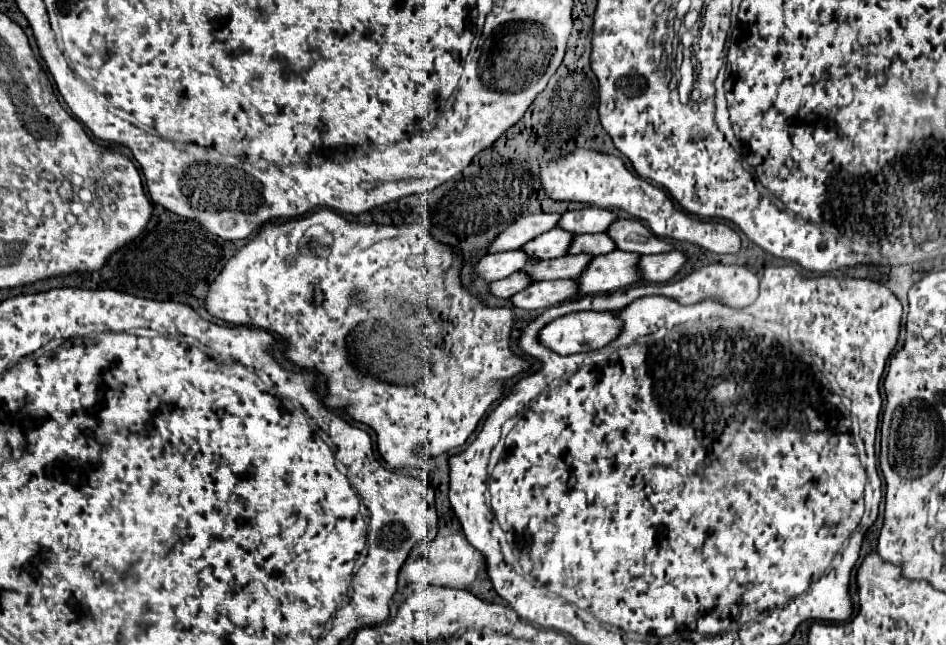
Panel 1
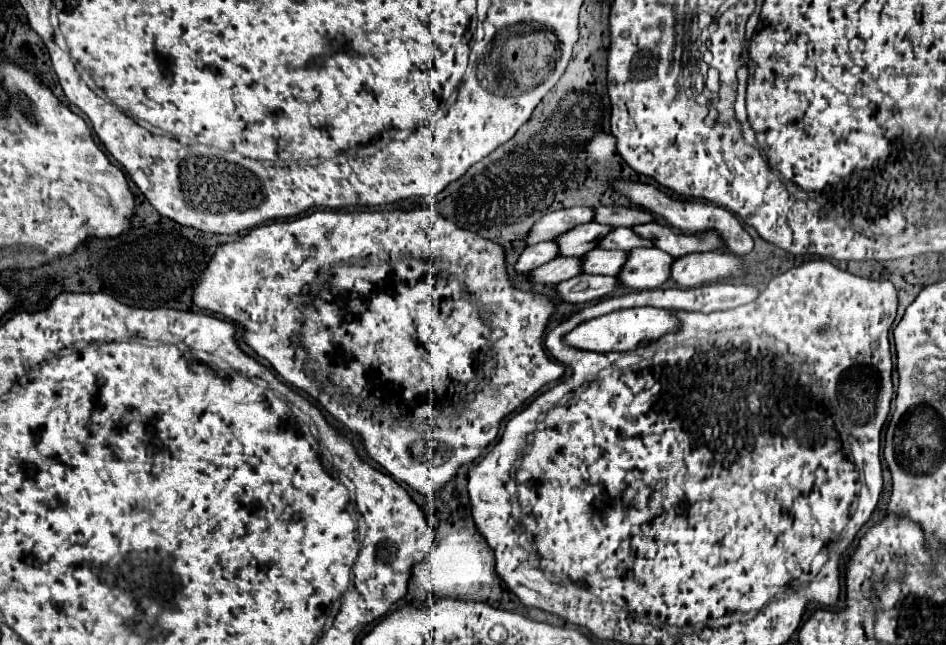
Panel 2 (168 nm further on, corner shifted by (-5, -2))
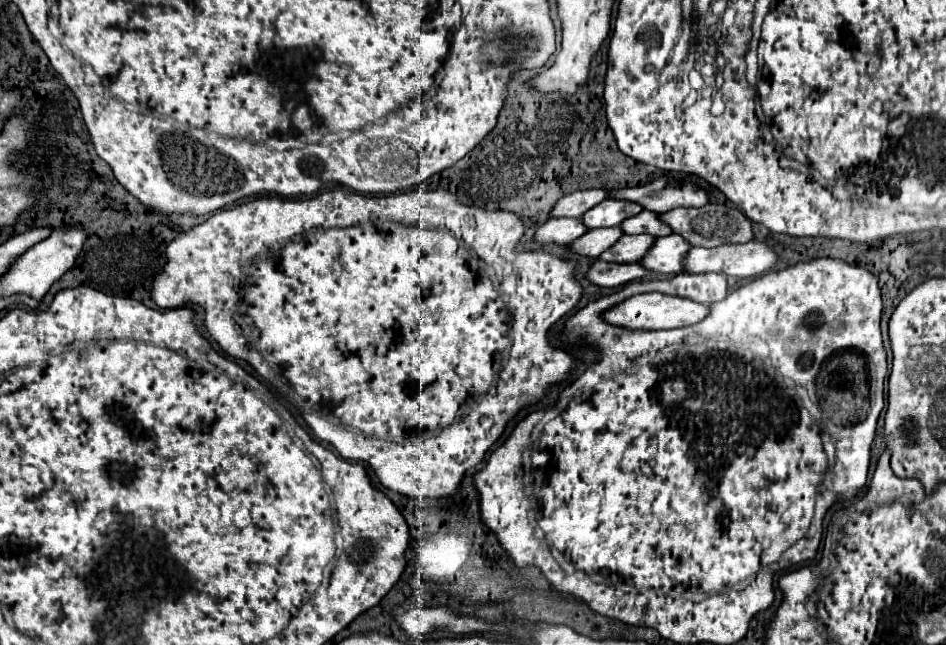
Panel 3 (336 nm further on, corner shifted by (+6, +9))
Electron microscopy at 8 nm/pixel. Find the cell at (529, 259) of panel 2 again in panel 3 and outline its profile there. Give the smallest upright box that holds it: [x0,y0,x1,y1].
[534,217,586,245]

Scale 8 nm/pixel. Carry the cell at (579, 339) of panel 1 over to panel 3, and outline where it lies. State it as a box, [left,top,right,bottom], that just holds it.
[604,293,710,329]

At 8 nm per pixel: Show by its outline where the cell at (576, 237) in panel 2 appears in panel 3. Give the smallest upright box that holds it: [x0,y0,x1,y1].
[582,199,644,229]

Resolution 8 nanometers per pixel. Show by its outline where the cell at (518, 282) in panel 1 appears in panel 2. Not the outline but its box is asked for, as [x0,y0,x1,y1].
[527,258,581,284]

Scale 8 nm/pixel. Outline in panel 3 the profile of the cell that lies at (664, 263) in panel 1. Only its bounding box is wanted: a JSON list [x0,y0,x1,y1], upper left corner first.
[686,243,778,279]

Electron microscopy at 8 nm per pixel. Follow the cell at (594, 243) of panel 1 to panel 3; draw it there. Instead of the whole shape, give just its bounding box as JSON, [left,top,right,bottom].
[622,211,672,237]

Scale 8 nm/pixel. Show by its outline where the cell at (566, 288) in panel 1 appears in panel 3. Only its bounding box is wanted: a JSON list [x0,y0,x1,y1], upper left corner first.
[588,261,652,287]

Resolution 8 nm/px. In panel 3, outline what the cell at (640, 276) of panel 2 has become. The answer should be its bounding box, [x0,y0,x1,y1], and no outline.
[640,235,692,275]

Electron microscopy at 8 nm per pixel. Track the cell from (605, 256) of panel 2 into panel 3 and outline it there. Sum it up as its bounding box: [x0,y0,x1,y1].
[600,233,656,263]

